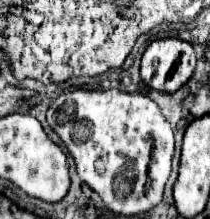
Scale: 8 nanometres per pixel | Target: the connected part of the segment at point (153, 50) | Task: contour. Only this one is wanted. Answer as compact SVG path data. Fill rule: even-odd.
M178 38L154 40L142 54L140 76L158 92L176 92L194 72L194 48Z

